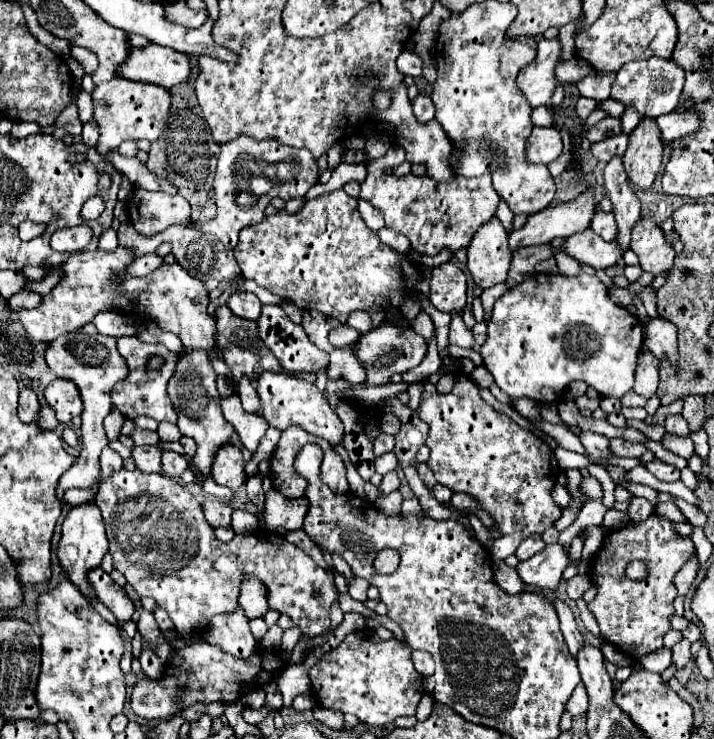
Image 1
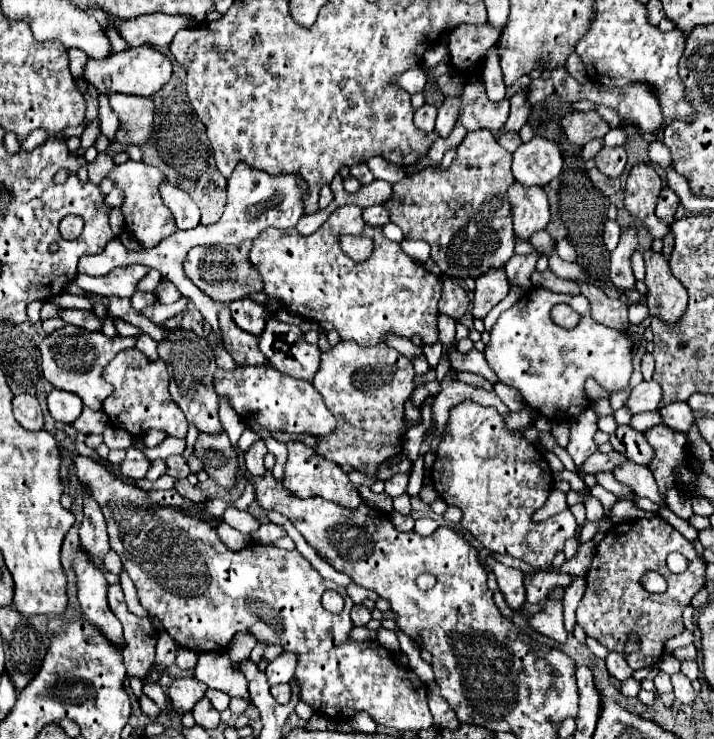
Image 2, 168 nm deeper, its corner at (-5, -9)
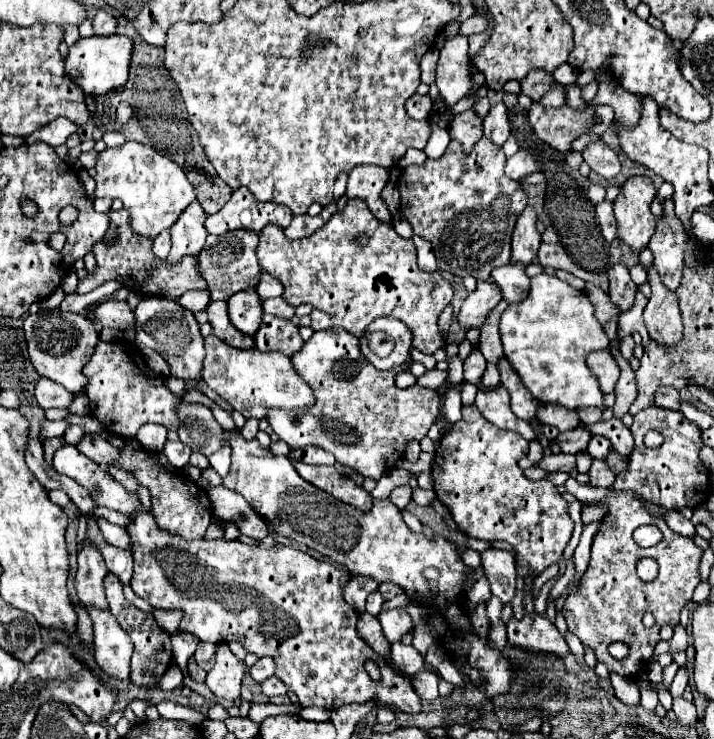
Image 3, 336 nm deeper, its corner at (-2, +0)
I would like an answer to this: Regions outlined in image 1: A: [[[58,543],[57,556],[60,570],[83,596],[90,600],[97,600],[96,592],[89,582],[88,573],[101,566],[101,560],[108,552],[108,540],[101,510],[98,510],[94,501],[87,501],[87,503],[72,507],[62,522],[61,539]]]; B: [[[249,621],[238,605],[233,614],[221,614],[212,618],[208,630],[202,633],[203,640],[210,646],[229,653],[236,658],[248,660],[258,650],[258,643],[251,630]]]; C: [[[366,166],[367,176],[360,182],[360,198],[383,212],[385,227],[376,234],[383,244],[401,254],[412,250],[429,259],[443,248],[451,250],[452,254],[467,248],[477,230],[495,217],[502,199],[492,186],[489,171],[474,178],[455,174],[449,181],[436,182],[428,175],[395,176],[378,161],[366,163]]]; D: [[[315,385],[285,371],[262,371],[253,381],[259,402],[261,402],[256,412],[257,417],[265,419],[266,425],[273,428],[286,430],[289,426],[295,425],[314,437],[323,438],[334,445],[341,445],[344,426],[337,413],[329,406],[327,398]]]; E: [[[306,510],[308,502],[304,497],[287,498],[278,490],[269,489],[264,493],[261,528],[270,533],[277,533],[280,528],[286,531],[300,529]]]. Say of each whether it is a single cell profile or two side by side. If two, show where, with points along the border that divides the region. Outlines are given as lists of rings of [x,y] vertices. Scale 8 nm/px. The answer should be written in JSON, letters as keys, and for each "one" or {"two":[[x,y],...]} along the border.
{"A":"one","B":"one","C":{"two":[[385,225],[399,231],[408,240],[411,249]]},"D":"one","E":"one"}

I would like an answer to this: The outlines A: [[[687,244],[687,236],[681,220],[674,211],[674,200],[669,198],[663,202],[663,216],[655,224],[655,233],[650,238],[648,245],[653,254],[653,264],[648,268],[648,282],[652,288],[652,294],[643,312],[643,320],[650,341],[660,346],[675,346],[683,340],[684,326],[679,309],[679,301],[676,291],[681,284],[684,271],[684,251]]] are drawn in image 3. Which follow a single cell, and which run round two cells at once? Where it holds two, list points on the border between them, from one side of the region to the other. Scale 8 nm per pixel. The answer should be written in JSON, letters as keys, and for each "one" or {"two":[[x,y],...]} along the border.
{"A":{"two":[[652,265],[660,281],[675,293]]}}

